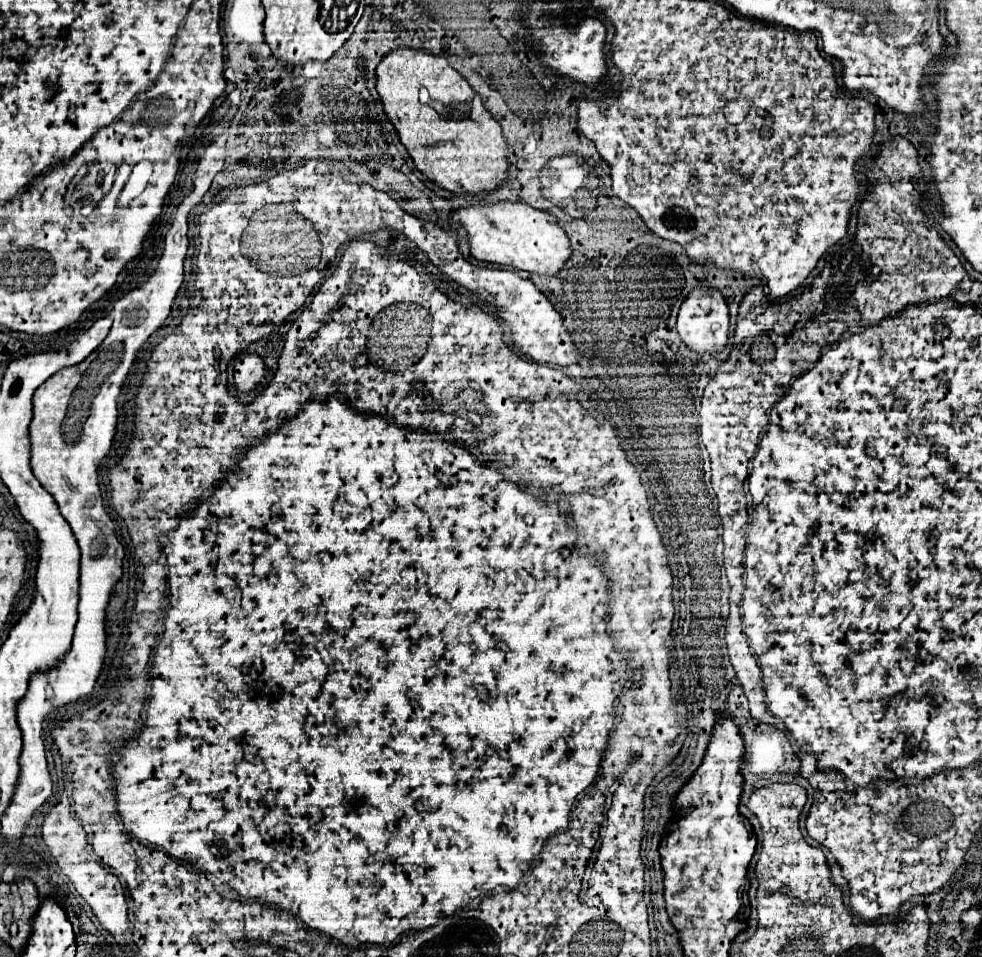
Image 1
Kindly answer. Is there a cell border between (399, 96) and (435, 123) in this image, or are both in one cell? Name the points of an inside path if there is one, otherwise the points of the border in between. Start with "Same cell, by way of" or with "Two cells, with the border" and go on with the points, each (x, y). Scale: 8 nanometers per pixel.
Same cell, by way of (406, 96), (411, 123)

